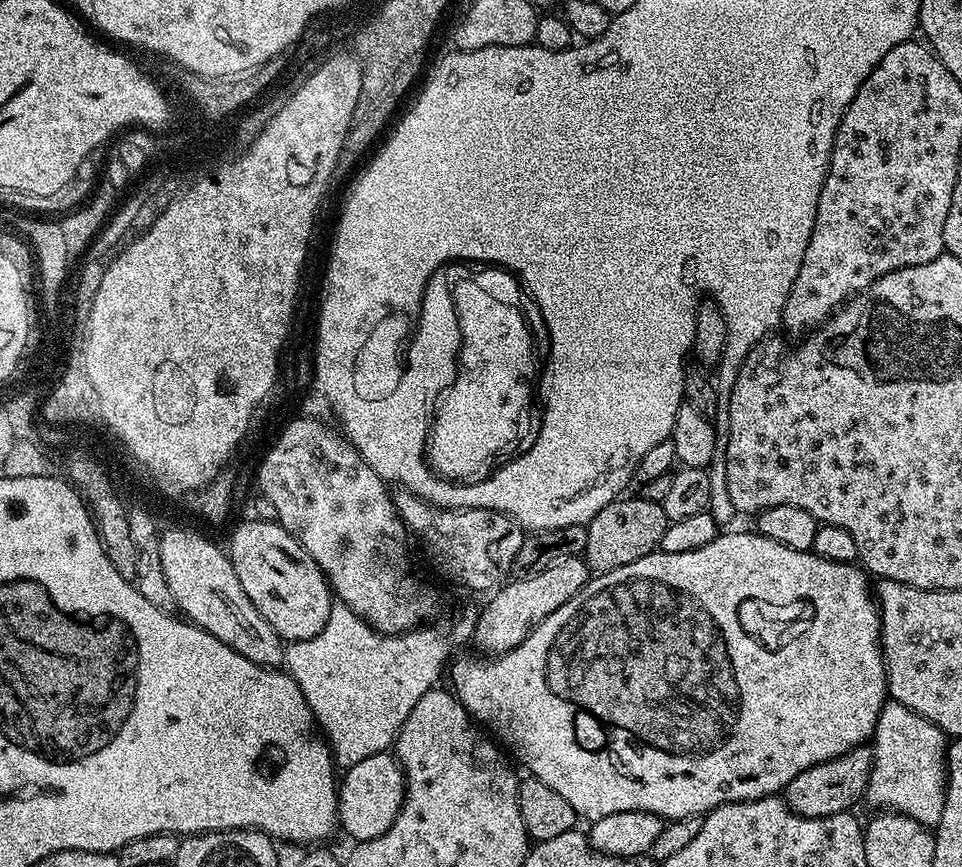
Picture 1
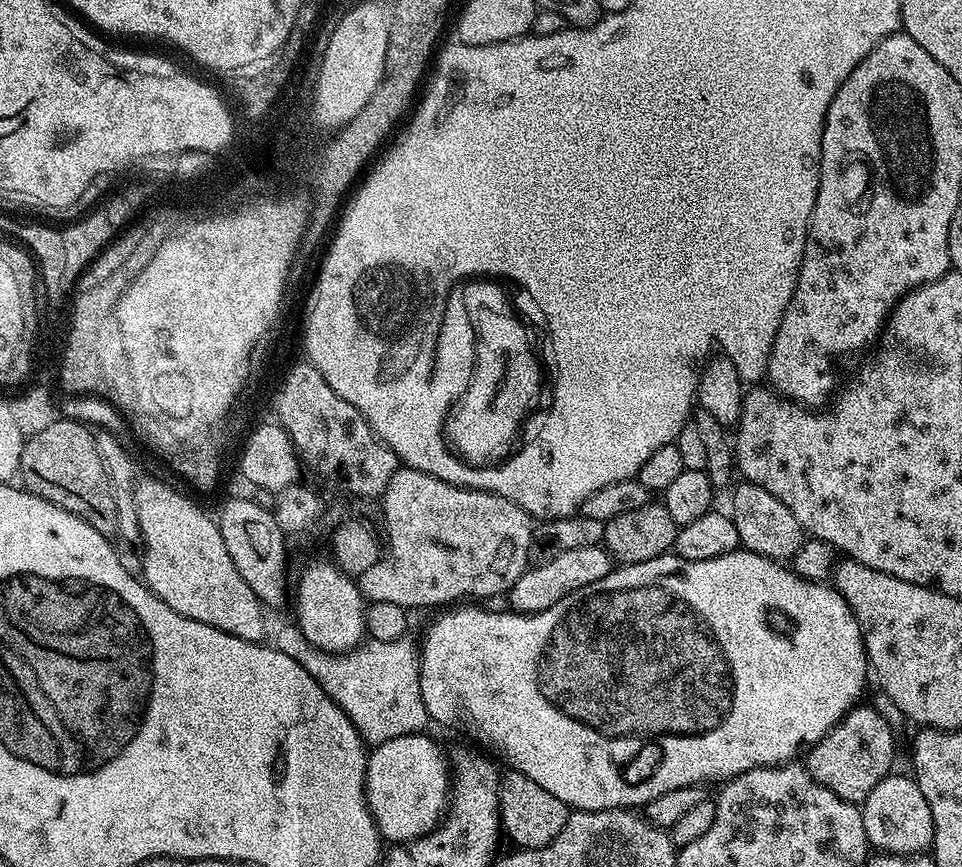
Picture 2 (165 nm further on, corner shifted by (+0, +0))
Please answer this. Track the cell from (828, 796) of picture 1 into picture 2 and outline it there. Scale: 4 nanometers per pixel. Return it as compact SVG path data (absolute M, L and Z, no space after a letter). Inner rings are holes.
M875 706L851 708L817 744L807 749L806 767L809 774L822 786L826 786L826 790L838 794L838 798L859 805L868 797L870 790L878 786L880 779L893 771L892 759L896 756L896 738L892 734L892 728L890 721Z

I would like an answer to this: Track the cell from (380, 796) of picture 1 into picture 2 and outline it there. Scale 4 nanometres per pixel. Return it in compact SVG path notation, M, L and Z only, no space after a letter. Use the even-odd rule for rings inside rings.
M428 734L390 738L369 751L364 793L385 841L404 846L433 832L450 802L450 766Z

